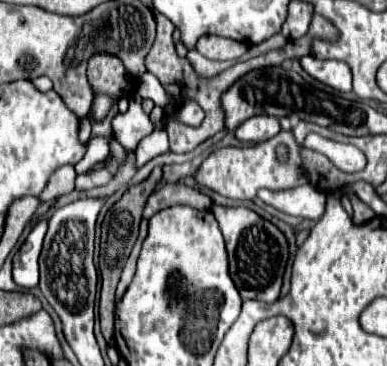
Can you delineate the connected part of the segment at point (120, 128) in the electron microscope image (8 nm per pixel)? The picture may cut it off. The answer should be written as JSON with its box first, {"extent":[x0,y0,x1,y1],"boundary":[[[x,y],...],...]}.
{"extent":[113,92,159,150],"boundary":[[[137,92],[129,96],[129,110],[113,118],[113,138],[119,140],[127,150],[135,150],[137,142],[155,128],[159,128],[159,124],[153,124],[149,120],[149,114],[141,110]]]}

